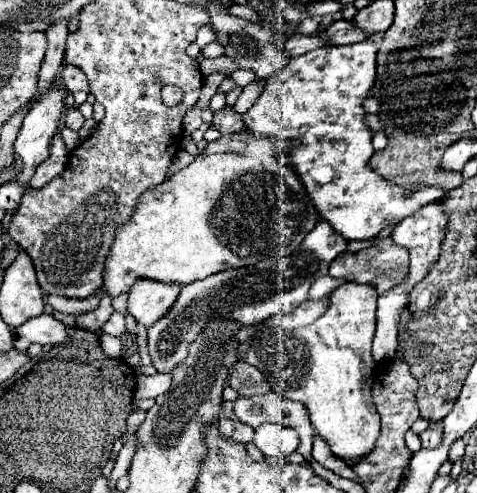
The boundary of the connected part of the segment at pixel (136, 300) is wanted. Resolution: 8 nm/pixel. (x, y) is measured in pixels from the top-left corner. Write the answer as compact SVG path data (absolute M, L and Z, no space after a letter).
M140 277L128 291L128 313L144 327L150 327L160 315L164 315L164 311L168 311L168 307L172 307L178 293L178 283Z

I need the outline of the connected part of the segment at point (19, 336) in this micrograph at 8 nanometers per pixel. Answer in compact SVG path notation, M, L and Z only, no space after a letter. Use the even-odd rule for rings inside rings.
M42 313L14 329L14 347L26 351L30 343L40 343L40 345L64 343L66 337L68 337L68 327L64 327L52 315Z

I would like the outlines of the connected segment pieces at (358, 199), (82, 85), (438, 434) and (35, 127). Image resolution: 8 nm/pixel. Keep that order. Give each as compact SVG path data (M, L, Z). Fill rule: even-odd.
M352 43L352 45L338 45L338 47L320 47L314 51L308 51L300 57L294 57L288 67L274 73L266 85L262 95L256 99L256 103L244 113L246 127L264 137L276 137L278 141L298 141L294 147L280 147L280 161L290 163L296 167L296 173L300 175L314 207L318 209L320 217L326 219L334 231L344 235L344 239L352 241L364 241L376 237L386 227L400 223L400 219L416 213L424 203L432 203L442 199L444 189L432 187L426 183L408 183L398 185L390 179L380 177L374 173L368 163L372 157L373 132L364 123L366 111L362 109L362 99L370 95L370 89L376 79L376 51L370 43ZM412 187L414 193L406 195L404 191Z
M64 65L62 69L62 79L64 79L64 85L68 91L76 93L76 91L84 91L88 93L88 79L84 75L84 71L76 65Z
M430 427L424 433L420 433L420 440L424 449L436 449L442 445L442 427Z
M50 87L24 117L22 129L14 143L14 155L22 163L14 177L16 183L28 183L36 167L48 157L48 143L58 131L62 103L64 95L56 87Z

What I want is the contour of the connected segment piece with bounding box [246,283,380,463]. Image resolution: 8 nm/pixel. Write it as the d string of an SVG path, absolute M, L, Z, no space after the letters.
M342 283L330 293L328 301L326 311L306 327L286 333L258 331L252 337L246 361L266 377L276 393L304 403L314 431L326 439L332 453L346 463L354 463L372 451L380 431L380 415L370 397L376 369L370 349L376 333L378 293L368 283Z

